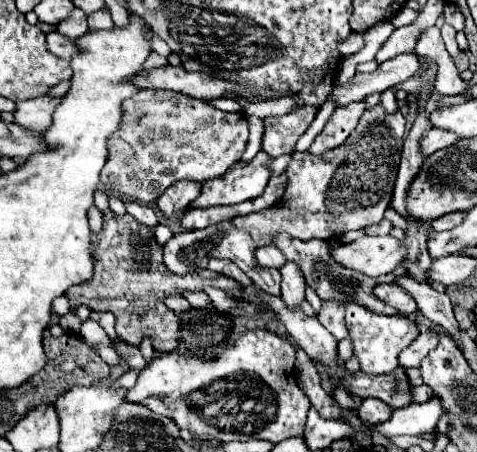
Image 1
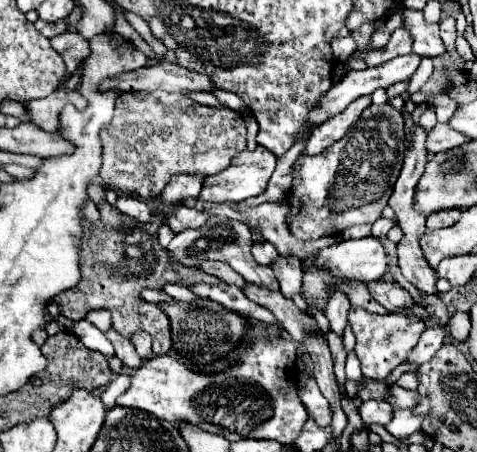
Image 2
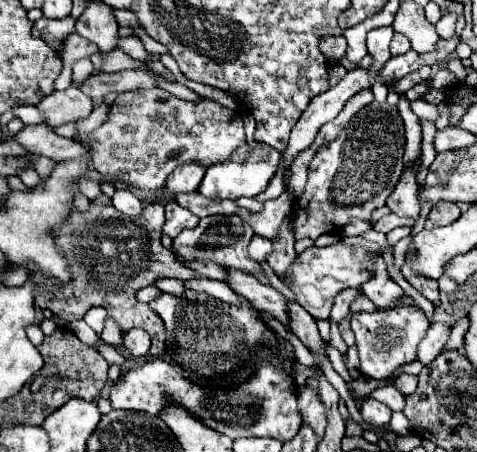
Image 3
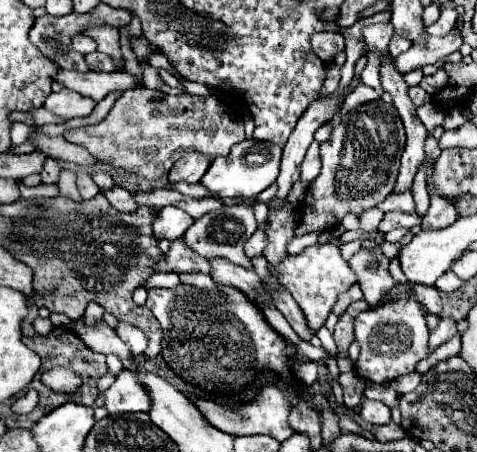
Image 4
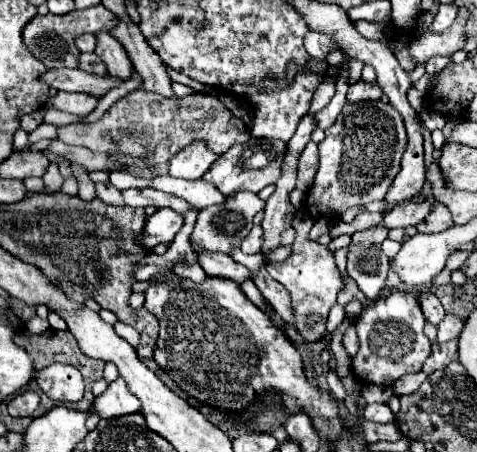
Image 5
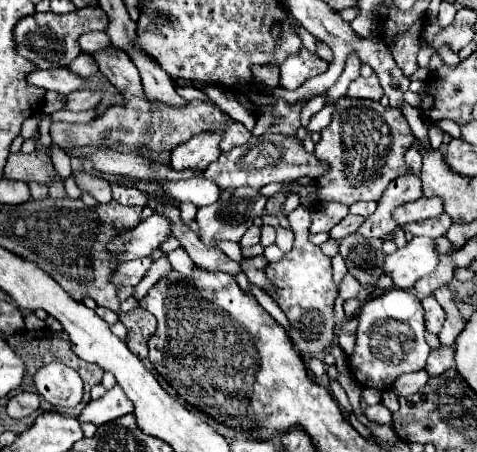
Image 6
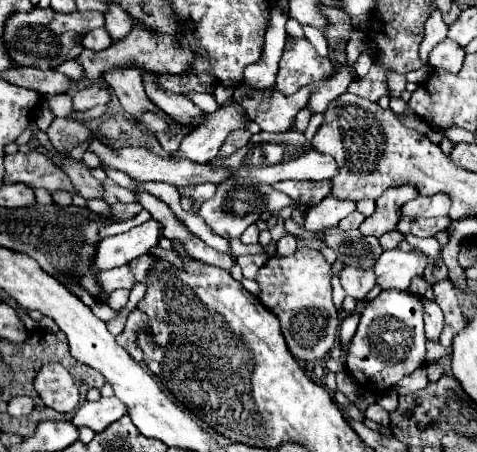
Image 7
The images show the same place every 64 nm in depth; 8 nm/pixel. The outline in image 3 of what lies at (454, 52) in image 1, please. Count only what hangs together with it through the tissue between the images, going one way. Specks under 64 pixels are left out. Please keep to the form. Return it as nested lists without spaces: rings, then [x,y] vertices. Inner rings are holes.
[[[444,12],[444,16],[434,24],[438,36],[444,40],[448,40],[454,34],[454,26],[456,26],[456,14],[454,12]]]

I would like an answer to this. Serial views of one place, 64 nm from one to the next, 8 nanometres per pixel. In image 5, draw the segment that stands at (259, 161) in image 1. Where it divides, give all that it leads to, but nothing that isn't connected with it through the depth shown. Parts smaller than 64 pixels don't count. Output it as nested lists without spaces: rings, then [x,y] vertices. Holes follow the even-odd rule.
[[[250,138],[246,144],[238,144],[238,146],[232,146],[228,152],[224,152],[212,166],[210,170],[202,176],[206,182],[214,184],[224,196],[228,194],[236,194],[240,190],[248,190],[248,192],[260,192],[264,186],[268,184],[276,184],[276,180],[280,178],[282,174],[282,164],[284,164],[284,158],[286,158],[286,152],[288,152],[288,144],[282,142],[282,140],[254,140]],[[260,152],[266,154],[266,164],[262,168],[252,168],[250,166],[250,158]]]

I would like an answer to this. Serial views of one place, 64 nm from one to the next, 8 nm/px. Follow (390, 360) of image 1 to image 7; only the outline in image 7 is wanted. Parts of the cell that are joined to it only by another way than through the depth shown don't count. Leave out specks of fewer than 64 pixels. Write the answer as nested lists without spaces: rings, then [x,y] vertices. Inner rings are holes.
[[[384,290],[364,306],[358,330],[348,344],[346,360],[346,370],[364,390],[372,394],[390,390],[404,376],[426,364],[426,336],[422,314],[422,298],[408,290]]]

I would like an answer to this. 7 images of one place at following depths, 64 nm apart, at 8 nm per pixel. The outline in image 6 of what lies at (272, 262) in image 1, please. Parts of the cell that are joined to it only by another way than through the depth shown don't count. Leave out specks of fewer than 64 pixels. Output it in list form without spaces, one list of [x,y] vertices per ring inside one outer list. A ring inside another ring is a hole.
[[[252,224],[252,226],[246,230],[246,234],[242,236],[240,246],[254,246],[254,244],[258,244],[258,242],[260,242],[260,228],[258,228],[256,224]]]

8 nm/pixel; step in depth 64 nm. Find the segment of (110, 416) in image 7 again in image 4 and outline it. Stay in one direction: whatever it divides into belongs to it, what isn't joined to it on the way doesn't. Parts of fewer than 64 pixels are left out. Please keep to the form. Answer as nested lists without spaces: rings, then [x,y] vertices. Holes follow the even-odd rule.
[[[120,372],[114,384],[102,396],[108,414],[148,412],[148,392],[136,384],[136,376],[132,376],[132,372]]]

